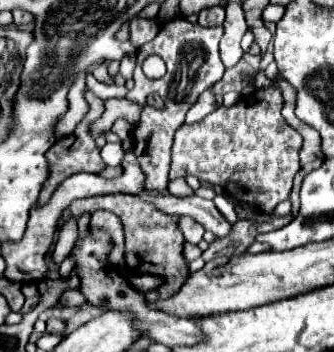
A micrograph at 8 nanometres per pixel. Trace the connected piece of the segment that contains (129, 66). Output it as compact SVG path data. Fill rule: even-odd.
M136 54L127 55L120 61L119 73L125 80L133 78L133 73L136 67Z

